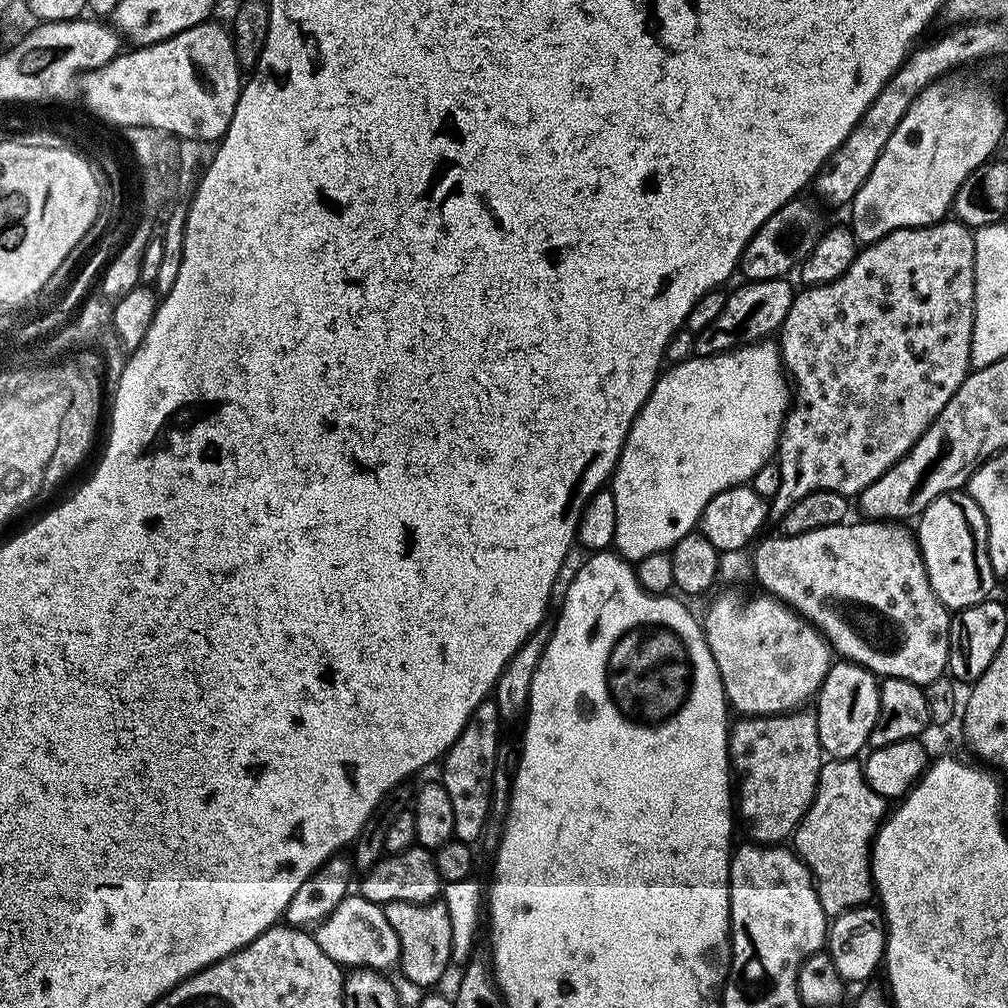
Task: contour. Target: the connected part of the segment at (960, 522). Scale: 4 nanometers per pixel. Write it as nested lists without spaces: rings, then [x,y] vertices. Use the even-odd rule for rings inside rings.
[[[967,491],[947,492],[925,506],[914,524],[914,535],[936,596],[949,610],[974,607],[989,599],[998,584],[988,557],[988,523]]]

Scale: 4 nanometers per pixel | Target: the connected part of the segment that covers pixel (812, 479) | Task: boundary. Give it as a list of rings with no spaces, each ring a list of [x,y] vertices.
[[[945,218],[939,224],[927,224],[921,228],[903,228],[902,230],[894,230],[890,234],[886,234],[881,240],[875,240],[872,244],[863,245],[857,251],[854,262],[850,262],[850,266],[846,270],[846,274],[842,274],[834,282],[829,284],[814,284],[804,286],[799,289],[792,297],[792,305],[790,306],[790,314],[786,314],[784,319],[784,327],[778,333],[778,347],[780,349],[780,361],[784,363],[785,373],[794,383],[794,403],[791,405],[788,415],[785,417],[784,426],[780,430],[780,442],[778,445],[778,463],[782,470],[782,486],[778,486],[778,494],[774,494],[770,501],[770,512],[773,517],[782,518],[784,515],[796,505],[802,498],[806,498],[806,494],[817,492],[818,490],[830,490],[831,492],[840,492],[843,496],[849,498],[859,497],[860,493],[866,489],[882,474],[886,474],[886,470],[893,468],[898,461],[906,455],[911,448],[916,445],[920,435],[926,431],[928,427],[936,421],[936,415],[944,409],[950,402],[950,398],[958,390],[958,386],[962,386],[962,382],[972,368],[972,323],[976,317],[976,263],[974,262],[974,254],[976,253],[976,237],[973,229],[965,224],[960,223],[955,218]]]

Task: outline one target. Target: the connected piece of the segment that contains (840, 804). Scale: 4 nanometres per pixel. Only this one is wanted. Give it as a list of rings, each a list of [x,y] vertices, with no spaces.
[[[832,758],[821,767],[816,796],[812,799],[812,804],[800,819],[800,825],[795,831],[800,835],[800,845],[796,848],[804,848],[803,854],[799,856],[800,859],[803,860],[805,856],[808,856],[808,859],[804,861],[805,864],[812,860],[808,869],[812,871],[813,876],[820,872],[819,876],[814,878],[816,892],[820,896],[824,911],[829,914],[839,914],[847,909],[867,905],[874,896],[870,849],[876,830],[886,816],[886,807],[884,808],[886,800],[868,785],[863,767],[856,763],[857,761],[852,758]]]

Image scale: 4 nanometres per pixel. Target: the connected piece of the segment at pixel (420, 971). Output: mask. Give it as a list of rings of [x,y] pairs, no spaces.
[[[391,900],[389,904],[383,905],[386,918],[394,930],[397,931],[401,942],[401,956],[398,963],[399,970],[404,971],[404,976],[412,984],[417,984],[420,988],[428,988],[431,984],[436,984],[444,976],[444,971],[453,963],[452,961],[452,932],[451,920],[447,906],[443,902],[433,902],[430,904],[411,904],[405,900]]]

